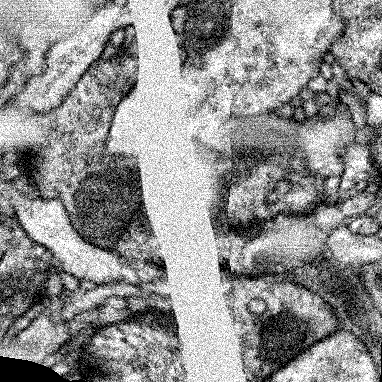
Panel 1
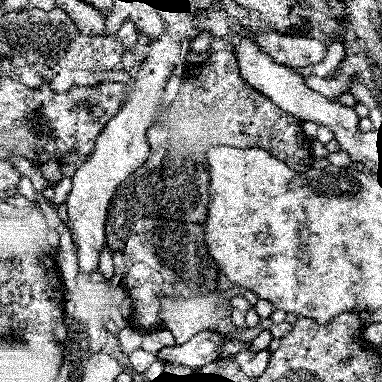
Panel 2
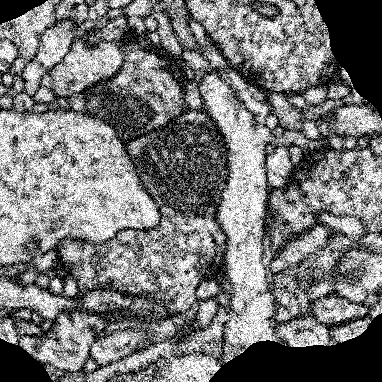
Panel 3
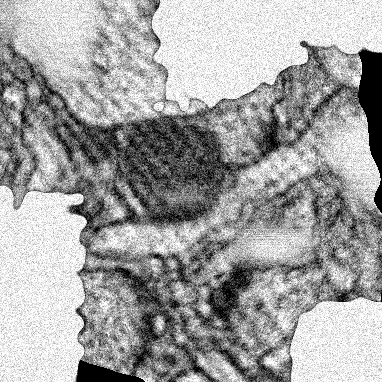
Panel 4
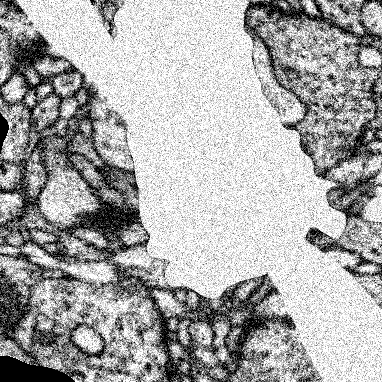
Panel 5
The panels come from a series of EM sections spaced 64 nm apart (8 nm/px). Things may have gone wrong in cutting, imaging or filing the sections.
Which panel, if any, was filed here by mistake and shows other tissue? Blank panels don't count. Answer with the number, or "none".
none

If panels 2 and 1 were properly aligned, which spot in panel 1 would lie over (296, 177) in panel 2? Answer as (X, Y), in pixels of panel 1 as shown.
(191, 59)

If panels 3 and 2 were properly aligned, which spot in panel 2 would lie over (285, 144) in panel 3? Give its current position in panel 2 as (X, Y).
(52, 182)

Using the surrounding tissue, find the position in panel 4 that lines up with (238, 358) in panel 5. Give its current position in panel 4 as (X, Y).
(226, 313)

